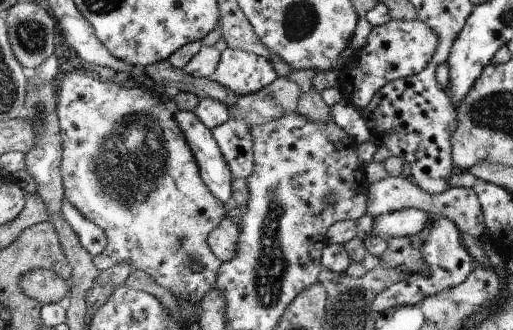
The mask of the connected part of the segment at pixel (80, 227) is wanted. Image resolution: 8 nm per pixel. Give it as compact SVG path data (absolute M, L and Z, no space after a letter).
M66 198L62 201L60 209L62 217L71 224L72 230L78 237L80 244L92 257L100 255L107 244L107 237L103 229L100 229L95 223L87 220L77 209L72 207Z

